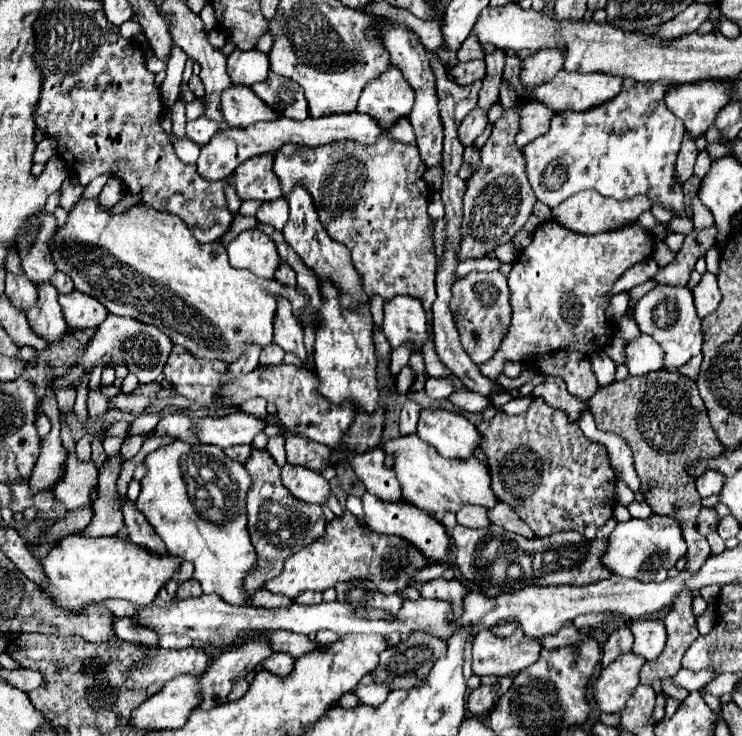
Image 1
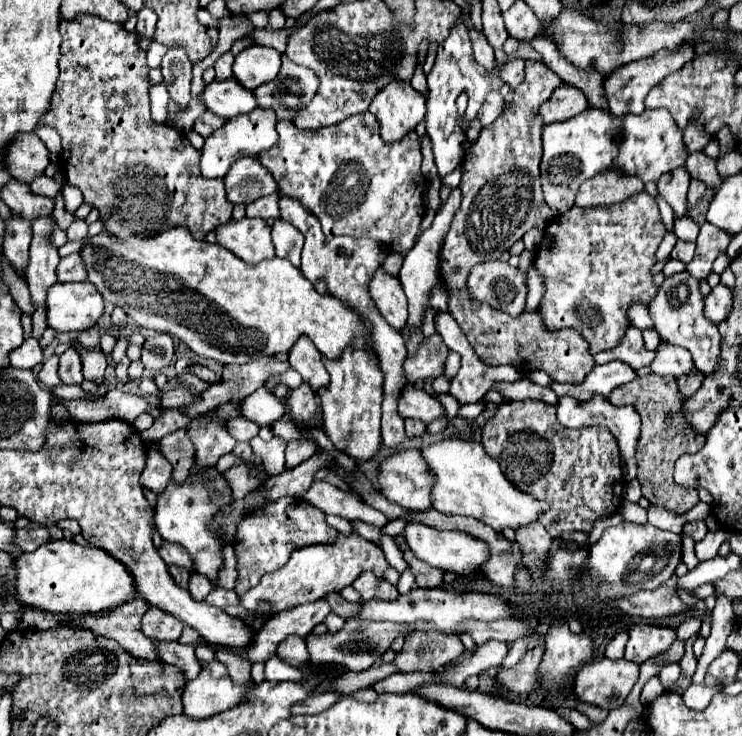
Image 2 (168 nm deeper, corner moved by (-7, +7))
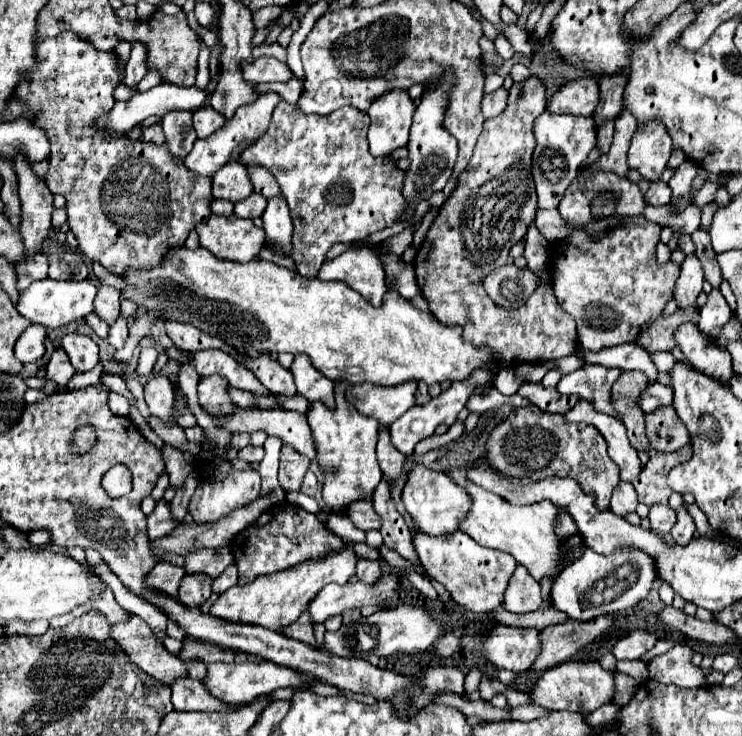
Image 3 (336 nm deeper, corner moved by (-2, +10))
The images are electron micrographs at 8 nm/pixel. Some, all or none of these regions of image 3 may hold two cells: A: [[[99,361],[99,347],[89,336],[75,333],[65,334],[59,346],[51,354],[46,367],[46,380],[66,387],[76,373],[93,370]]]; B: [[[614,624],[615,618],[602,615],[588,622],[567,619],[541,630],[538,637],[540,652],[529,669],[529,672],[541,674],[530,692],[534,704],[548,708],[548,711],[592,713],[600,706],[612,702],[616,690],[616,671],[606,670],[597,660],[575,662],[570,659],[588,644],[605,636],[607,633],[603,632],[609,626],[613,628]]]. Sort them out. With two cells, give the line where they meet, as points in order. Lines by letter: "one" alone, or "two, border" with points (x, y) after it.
A: two, border (59, 345), (68, 358), (76, 371)
B: two, border (569, 660), (544, 669), (540, 673)

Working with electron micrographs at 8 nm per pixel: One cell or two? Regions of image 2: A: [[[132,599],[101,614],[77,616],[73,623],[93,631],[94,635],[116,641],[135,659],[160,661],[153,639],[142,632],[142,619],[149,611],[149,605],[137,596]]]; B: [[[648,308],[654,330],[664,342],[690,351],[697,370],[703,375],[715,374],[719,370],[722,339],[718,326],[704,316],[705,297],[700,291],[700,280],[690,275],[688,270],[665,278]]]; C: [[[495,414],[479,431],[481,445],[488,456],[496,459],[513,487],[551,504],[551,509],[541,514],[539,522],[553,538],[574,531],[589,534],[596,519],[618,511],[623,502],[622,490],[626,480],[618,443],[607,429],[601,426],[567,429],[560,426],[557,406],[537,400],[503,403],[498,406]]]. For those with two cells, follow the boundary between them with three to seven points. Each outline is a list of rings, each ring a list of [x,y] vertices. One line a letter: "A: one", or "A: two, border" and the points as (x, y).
A: one
B: one
C: one

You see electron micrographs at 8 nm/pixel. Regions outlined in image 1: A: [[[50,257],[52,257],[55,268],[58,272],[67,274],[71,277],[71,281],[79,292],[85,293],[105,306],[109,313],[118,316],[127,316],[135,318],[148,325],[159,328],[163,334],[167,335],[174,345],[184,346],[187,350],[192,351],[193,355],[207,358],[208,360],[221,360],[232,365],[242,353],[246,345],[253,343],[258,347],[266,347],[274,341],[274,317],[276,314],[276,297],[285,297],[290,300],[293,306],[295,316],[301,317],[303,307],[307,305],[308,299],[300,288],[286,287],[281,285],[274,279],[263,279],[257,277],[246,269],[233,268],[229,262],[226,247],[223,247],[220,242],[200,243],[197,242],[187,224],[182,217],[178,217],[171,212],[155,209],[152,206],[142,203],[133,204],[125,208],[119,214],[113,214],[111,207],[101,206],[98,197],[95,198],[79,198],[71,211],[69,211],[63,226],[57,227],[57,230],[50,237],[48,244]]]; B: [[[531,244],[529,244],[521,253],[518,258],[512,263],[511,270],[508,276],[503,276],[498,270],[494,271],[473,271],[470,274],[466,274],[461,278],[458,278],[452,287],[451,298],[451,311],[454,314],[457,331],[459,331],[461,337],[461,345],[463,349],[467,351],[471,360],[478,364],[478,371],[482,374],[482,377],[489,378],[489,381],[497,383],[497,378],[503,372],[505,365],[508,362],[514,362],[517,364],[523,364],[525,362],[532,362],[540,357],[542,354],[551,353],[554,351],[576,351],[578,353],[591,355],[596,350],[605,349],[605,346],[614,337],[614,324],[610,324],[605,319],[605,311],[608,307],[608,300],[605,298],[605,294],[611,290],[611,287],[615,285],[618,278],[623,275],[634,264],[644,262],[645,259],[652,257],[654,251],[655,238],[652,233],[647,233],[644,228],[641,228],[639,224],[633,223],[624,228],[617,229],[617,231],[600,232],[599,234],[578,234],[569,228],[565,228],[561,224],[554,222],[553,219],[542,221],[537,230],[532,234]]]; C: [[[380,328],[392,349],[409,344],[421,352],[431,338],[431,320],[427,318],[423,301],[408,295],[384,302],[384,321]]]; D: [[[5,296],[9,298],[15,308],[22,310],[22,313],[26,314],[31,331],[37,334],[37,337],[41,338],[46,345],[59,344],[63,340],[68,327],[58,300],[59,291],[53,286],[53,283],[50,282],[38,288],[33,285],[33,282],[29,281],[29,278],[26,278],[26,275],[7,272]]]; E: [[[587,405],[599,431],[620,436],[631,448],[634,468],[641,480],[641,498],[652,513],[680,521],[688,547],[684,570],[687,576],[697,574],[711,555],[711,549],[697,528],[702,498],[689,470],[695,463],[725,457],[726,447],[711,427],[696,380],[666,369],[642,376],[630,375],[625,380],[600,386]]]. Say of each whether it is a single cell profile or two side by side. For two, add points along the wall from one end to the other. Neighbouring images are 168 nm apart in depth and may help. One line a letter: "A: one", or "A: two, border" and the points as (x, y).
A: one
B: two, border (506, 276), (509, 292), (508, 301), (511, 309), (509, 323), (493, 355), (478, 365)
C: one
D: two, border (39, 288), (37, 290), (36, 303), (32, 308), (26, 309), (23, 312)
E: one

